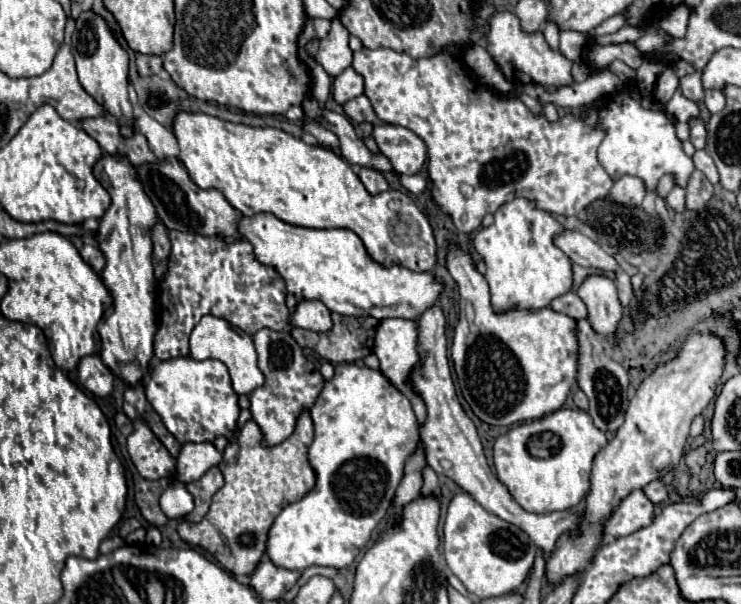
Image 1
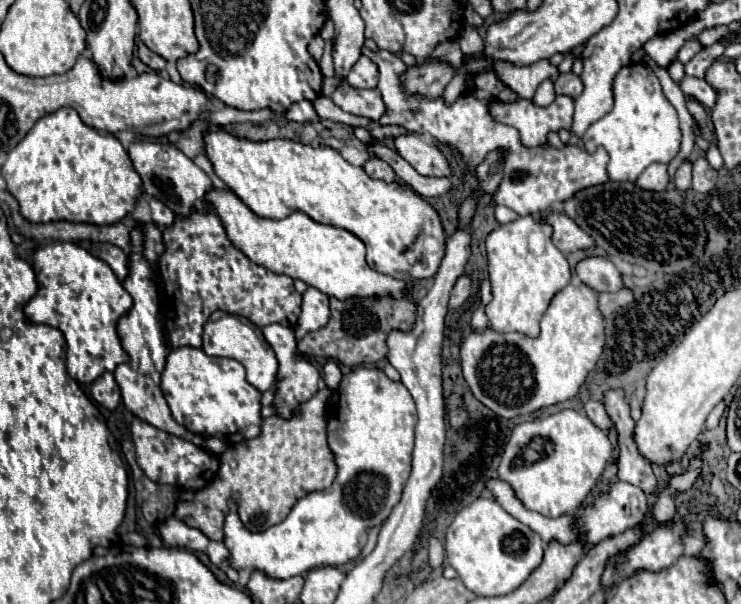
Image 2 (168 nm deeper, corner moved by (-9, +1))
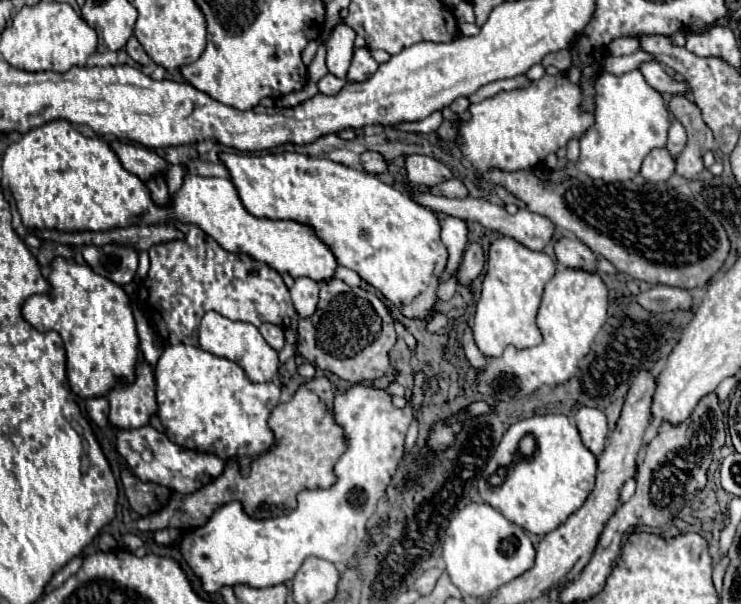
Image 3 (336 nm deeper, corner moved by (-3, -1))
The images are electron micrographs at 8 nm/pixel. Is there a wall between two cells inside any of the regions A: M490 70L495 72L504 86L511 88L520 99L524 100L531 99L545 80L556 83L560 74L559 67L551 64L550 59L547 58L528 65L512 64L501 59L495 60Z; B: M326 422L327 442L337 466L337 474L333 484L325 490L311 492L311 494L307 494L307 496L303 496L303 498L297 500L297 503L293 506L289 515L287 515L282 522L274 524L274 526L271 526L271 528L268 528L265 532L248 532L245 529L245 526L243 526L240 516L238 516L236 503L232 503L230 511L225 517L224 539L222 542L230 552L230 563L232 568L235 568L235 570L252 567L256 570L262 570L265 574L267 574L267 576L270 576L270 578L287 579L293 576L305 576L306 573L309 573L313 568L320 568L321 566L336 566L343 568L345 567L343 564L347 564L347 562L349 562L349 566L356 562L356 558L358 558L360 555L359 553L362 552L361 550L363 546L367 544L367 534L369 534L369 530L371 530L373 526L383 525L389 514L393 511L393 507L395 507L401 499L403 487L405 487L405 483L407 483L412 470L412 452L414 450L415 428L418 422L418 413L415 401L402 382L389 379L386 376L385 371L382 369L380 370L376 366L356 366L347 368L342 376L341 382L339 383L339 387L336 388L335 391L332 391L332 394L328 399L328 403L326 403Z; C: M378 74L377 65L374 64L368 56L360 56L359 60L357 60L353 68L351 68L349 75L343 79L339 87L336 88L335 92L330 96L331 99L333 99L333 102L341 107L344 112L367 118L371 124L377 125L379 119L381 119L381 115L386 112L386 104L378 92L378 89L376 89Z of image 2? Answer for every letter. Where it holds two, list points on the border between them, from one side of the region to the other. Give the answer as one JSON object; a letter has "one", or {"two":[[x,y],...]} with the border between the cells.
{"A":"one","B":"one","C":{"two":[[344,78],[351,86],[356,88],[375,88]]}}

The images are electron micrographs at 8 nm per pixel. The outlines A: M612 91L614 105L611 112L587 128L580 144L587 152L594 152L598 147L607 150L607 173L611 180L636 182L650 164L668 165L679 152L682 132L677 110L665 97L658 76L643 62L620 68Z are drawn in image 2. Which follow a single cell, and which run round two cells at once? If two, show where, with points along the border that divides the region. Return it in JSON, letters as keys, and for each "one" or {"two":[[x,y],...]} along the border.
{"A":"one"}

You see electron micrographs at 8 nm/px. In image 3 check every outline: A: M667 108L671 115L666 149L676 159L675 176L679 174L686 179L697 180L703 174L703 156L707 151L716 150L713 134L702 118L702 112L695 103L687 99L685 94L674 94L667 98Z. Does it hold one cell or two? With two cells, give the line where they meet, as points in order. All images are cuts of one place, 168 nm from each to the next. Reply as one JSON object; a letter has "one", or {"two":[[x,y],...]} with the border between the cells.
{"A":{"two":[[671,118],[675,118],[680,123],[684,128],[686,136],[684,147],[676,159]]}}

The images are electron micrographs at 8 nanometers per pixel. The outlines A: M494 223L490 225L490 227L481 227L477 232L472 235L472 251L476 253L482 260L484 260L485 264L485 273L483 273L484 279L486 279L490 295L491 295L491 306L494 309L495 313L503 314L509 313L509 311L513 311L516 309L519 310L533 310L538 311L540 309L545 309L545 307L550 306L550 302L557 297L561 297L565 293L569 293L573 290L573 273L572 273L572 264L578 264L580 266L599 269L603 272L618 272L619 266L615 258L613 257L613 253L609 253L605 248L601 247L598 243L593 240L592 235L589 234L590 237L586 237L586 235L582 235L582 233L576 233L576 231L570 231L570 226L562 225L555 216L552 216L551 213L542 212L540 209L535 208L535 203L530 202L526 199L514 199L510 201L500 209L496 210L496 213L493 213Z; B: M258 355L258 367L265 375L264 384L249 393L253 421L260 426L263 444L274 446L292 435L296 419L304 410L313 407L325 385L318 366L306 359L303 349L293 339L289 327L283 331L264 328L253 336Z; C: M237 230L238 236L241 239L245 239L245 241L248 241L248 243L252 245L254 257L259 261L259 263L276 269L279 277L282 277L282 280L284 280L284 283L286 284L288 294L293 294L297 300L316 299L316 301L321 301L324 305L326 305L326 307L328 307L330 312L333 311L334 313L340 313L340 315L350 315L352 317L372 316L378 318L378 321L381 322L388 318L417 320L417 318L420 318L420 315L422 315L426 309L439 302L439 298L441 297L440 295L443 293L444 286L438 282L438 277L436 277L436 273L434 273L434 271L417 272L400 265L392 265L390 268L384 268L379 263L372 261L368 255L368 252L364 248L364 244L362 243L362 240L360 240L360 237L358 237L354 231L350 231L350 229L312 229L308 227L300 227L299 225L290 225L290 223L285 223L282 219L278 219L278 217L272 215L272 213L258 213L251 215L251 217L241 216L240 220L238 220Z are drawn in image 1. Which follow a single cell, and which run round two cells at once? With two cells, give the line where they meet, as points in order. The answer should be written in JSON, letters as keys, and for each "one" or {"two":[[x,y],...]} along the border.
{"A":{"two":[[566,227],[558,232],[552,238],[552,241],[573,263]]},"B":"one","C":"one"}

